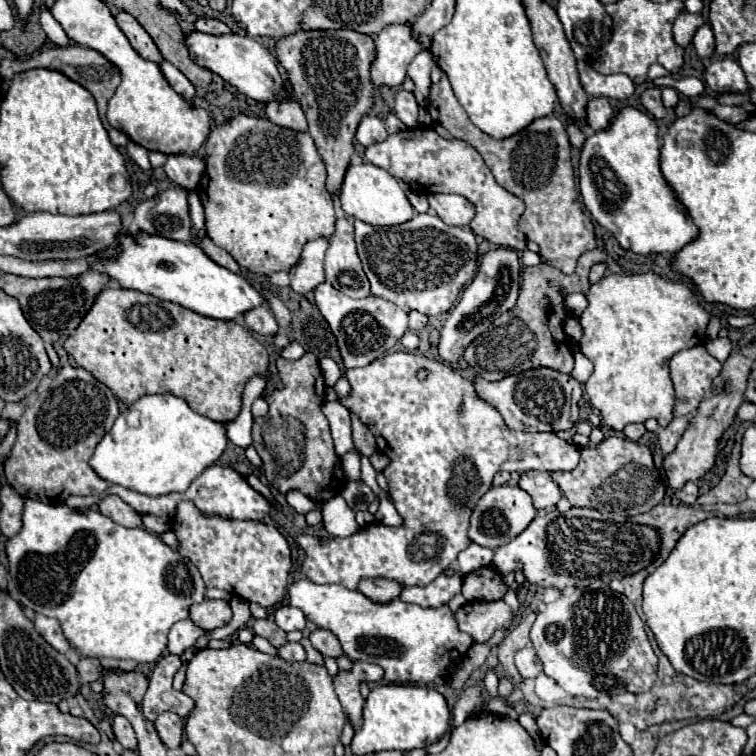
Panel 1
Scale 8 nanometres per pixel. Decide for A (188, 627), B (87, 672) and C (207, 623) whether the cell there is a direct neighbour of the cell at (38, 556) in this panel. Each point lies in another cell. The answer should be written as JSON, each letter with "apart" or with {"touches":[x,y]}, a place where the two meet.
{"A":{"touches":[169,630]},"B":{"touches":[92,656]},"C":{"touches":[194,603]}}

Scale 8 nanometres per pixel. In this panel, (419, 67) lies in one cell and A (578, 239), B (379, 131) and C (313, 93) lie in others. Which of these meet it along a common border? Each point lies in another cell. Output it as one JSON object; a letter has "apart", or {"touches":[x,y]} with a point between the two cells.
{"A":{"touches":[428,94]},"B":"apart","C":"apart"}

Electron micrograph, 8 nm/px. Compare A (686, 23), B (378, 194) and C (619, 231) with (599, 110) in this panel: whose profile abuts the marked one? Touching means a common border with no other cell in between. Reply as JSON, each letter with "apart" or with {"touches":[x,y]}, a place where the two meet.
{"A":"apart","B":"apart","C":{"touches":[604,127]}}

